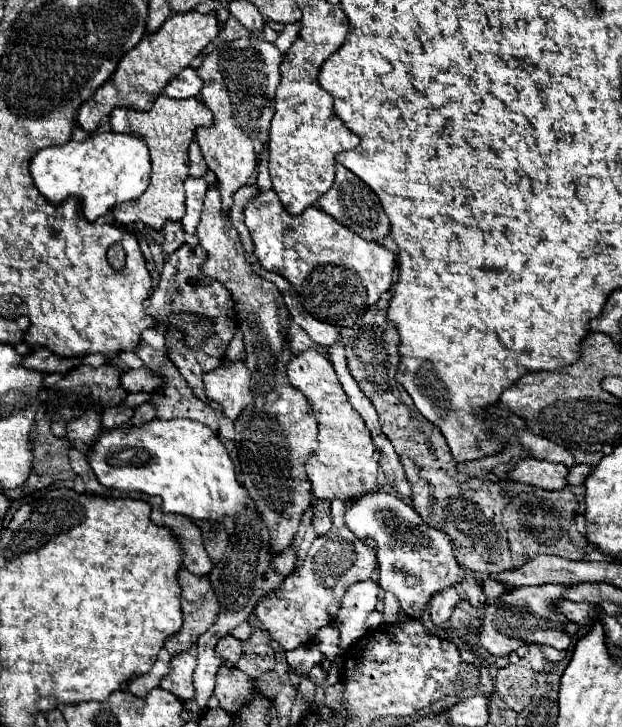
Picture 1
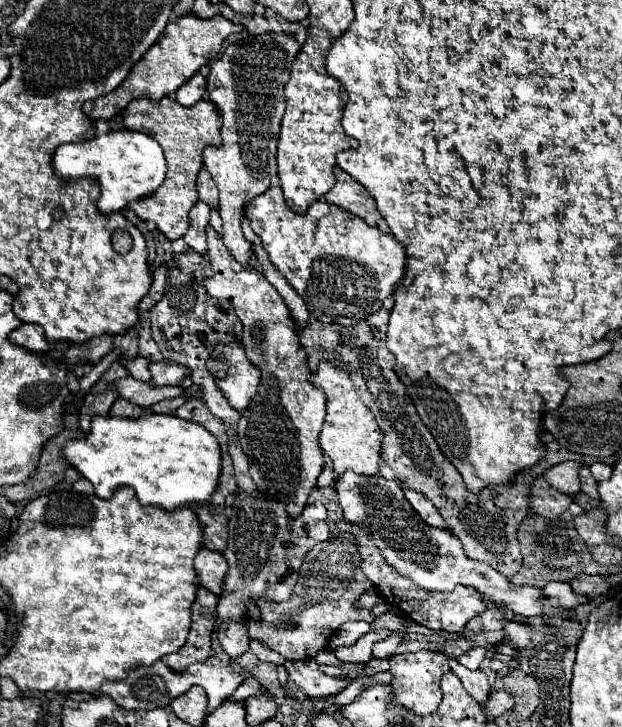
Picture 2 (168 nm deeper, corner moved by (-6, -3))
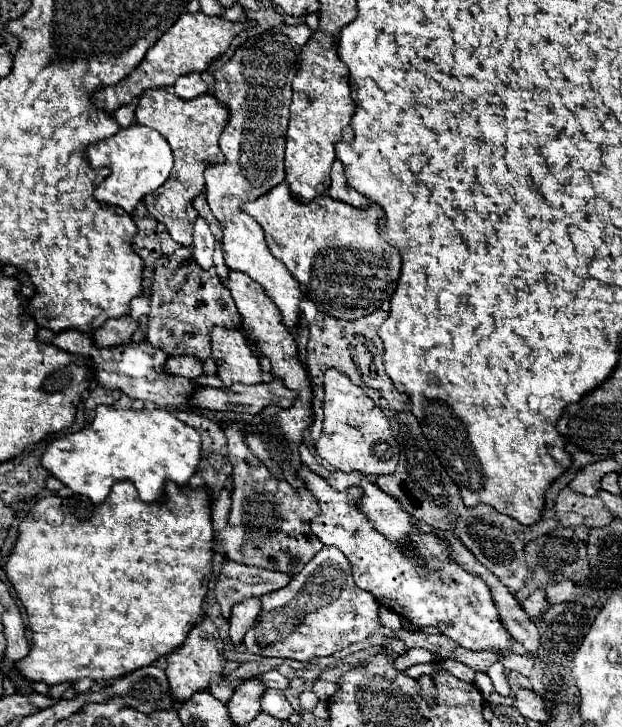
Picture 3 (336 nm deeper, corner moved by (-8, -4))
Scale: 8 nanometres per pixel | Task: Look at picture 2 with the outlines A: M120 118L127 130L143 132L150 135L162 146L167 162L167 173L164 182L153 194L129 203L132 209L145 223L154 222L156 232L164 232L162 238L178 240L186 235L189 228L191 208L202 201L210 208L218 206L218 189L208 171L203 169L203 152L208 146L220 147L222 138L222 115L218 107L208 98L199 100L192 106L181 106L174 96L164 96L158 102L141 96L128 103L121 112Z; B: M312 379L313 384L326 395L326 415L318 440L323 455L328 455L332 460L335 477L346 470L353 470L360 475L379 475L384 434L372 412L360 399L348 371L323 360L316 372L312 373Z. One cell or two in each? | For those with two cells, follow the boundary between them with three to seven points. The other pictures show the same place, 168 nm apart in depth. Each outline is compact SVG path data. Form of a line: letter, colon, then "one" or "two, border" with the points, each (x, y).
A: two, border (202, 168), (195, 179), (197, 198), (199, 200)
B: one

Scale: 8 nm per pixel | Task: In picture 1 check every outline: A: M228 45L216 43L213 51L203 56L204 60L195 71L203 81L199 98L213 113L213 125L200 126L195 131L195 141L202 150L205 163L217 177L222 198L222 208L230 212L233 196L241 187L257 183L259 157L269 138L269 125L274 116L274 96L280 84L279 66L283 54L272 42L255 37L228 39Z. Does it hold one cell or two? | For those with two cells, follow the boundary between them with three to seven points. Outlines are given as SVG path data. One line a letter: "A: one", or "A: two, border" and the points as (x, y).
A: one

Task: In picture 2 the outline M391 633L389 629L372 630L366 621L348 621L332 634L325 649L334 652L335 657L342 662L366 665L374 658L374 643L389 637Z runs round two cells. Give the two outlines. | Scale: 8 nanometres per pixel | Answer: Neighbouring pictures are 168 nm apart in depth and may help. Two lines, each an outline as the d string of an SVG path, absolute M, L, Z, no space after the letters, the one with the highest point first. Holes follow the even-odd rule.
M366 621L345 622L332 634L325 649L329 652L335 652L340 647L354 645L359 638L370 632L370 629L372 629L372 626Z
M382 629L372 630L364 634L354 645L340 647L335 650L334 655L342 662L355 662L355 664L366 665L374 658L372 648L374 643L391 635L391 630Z

